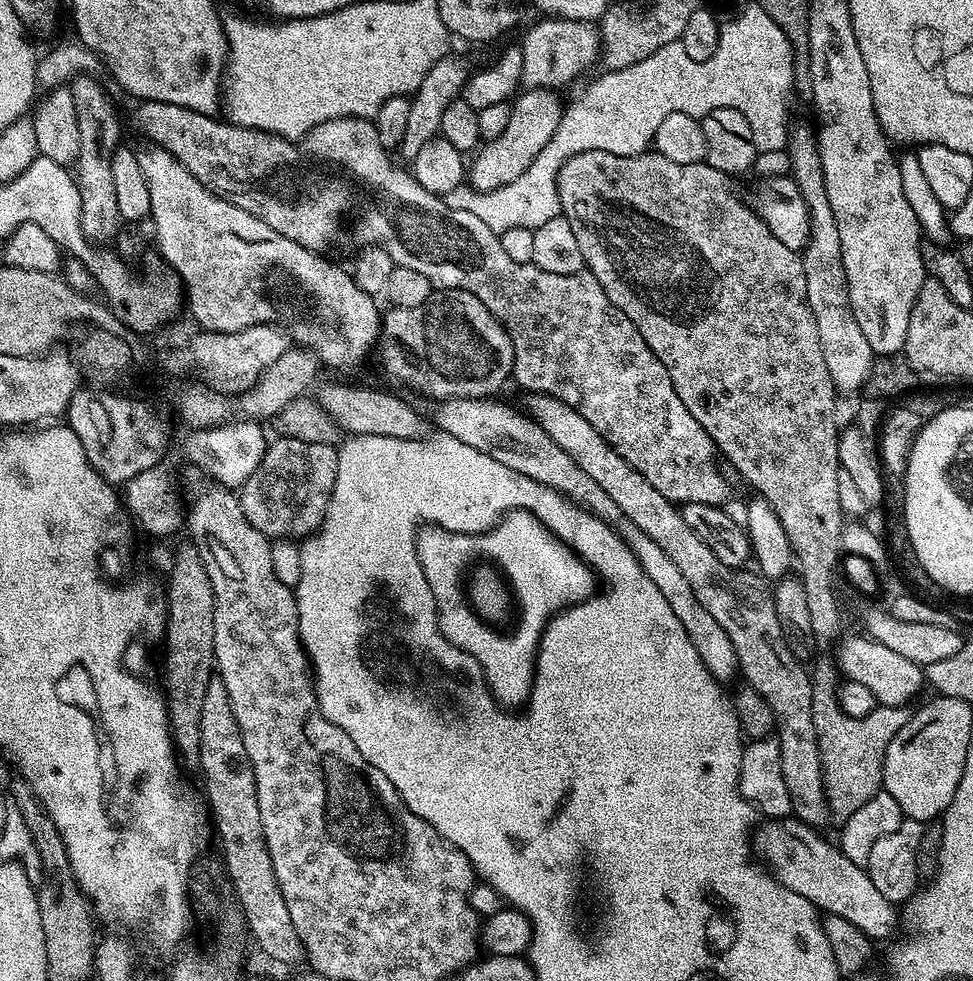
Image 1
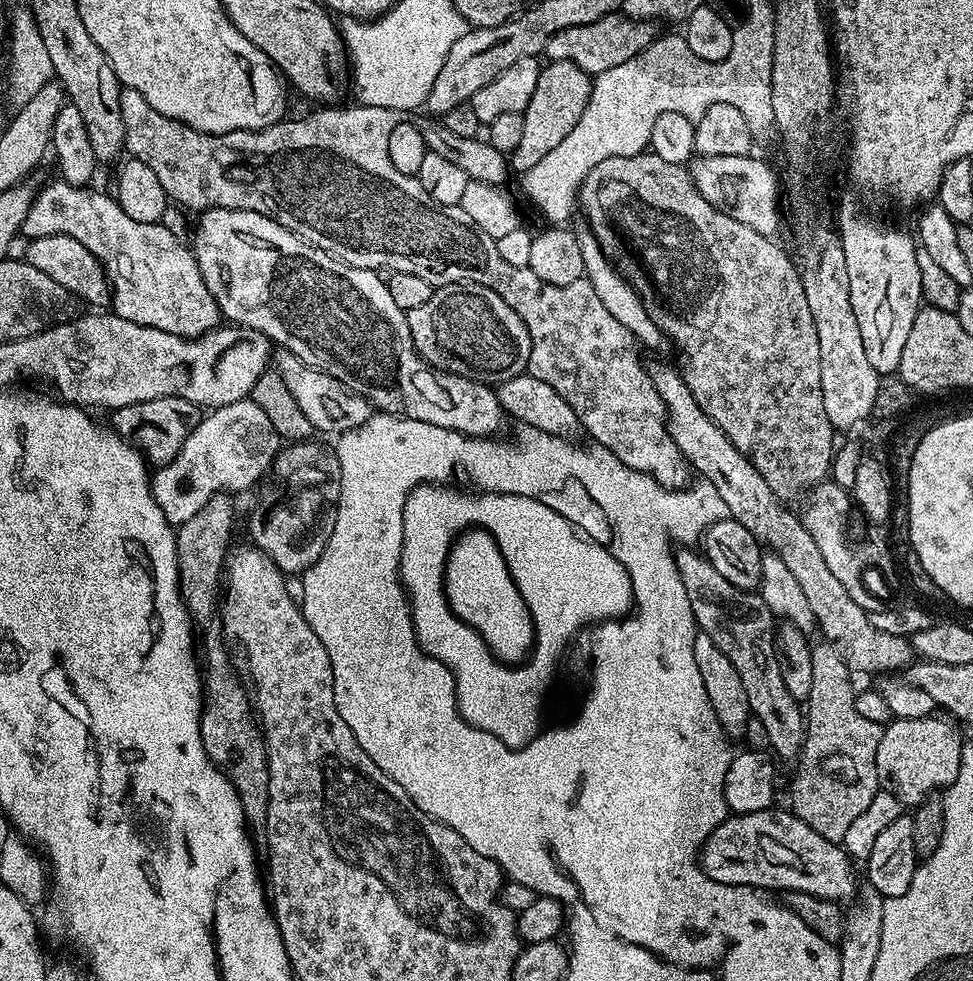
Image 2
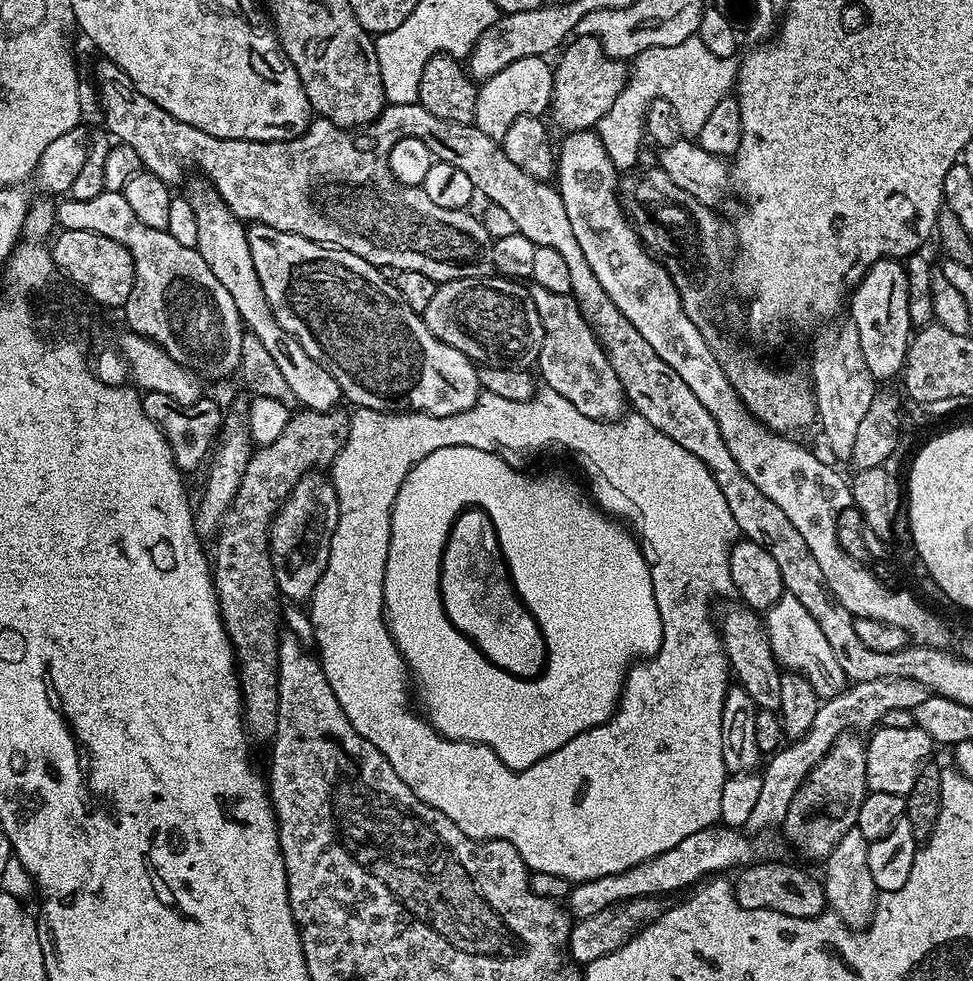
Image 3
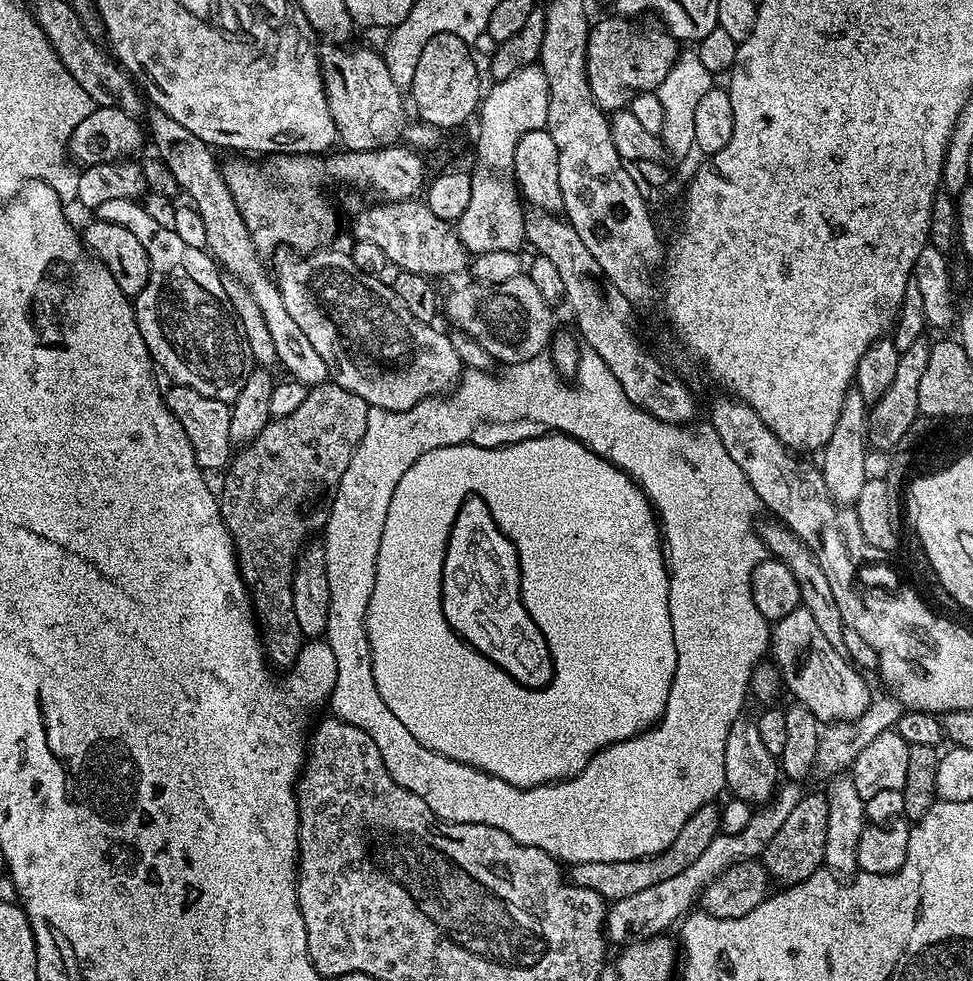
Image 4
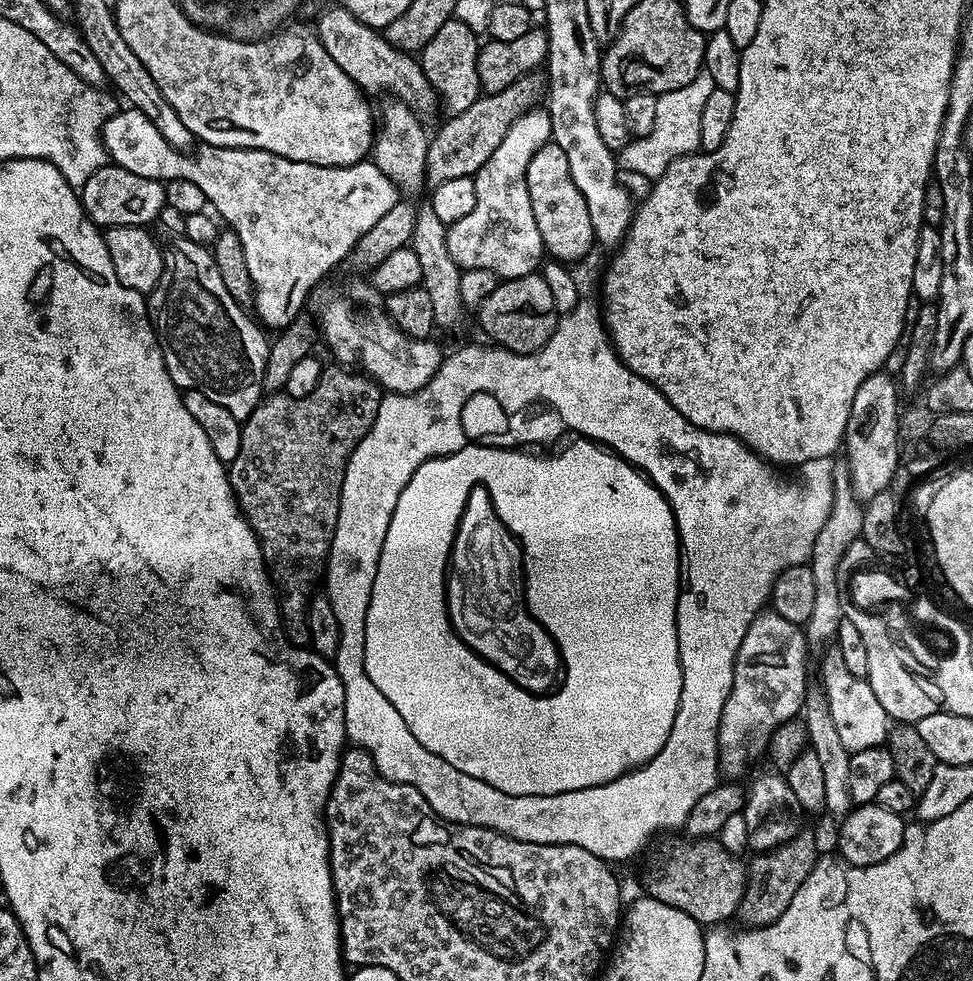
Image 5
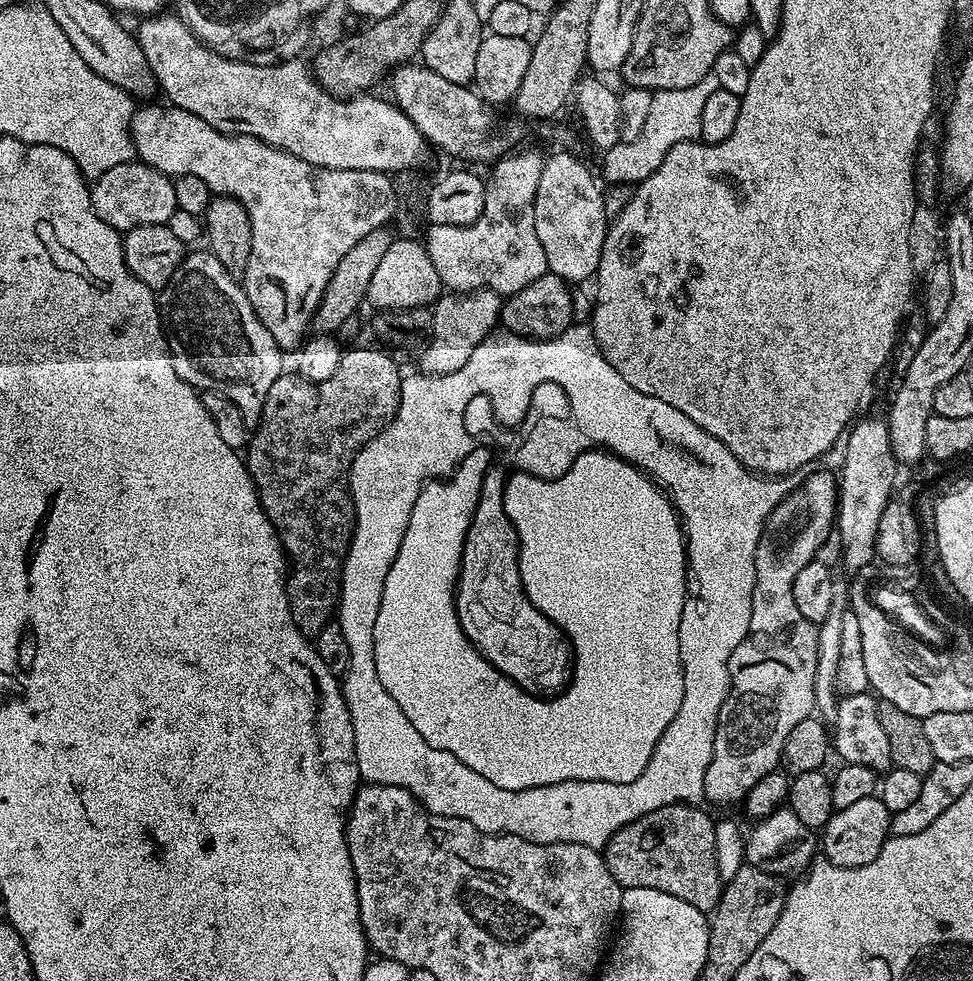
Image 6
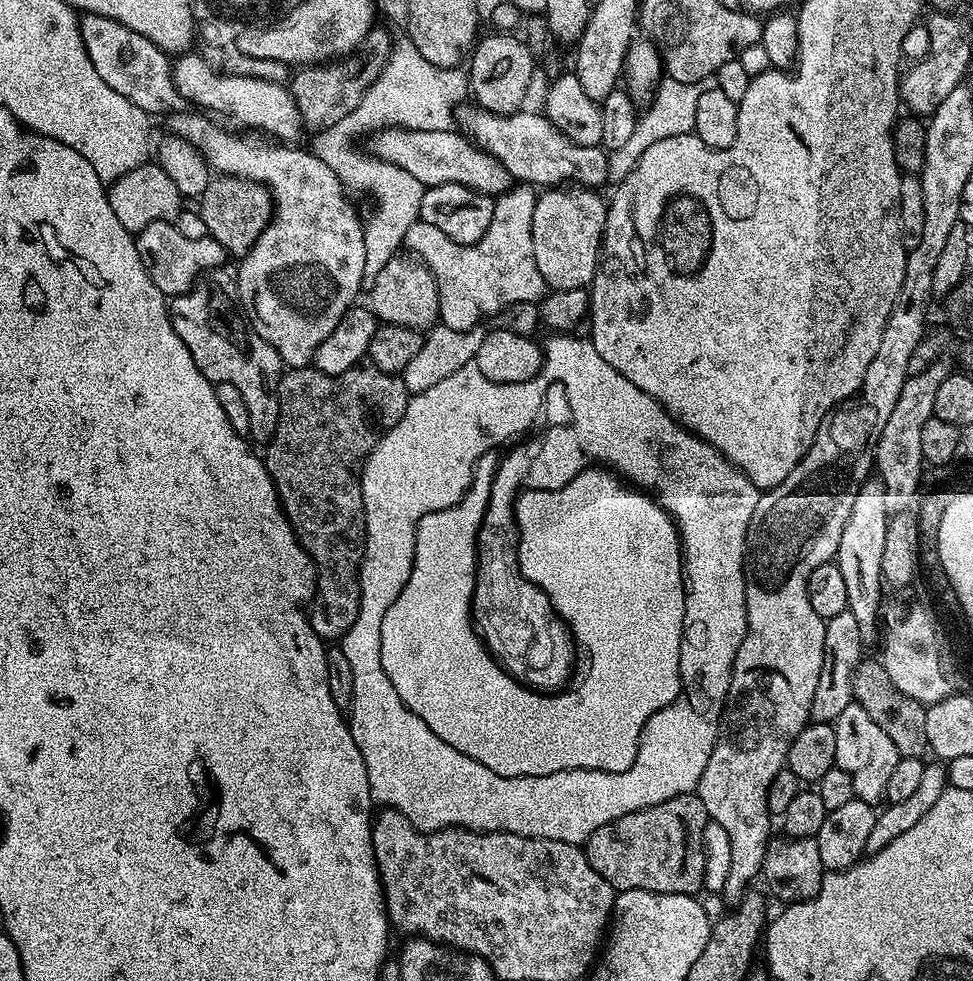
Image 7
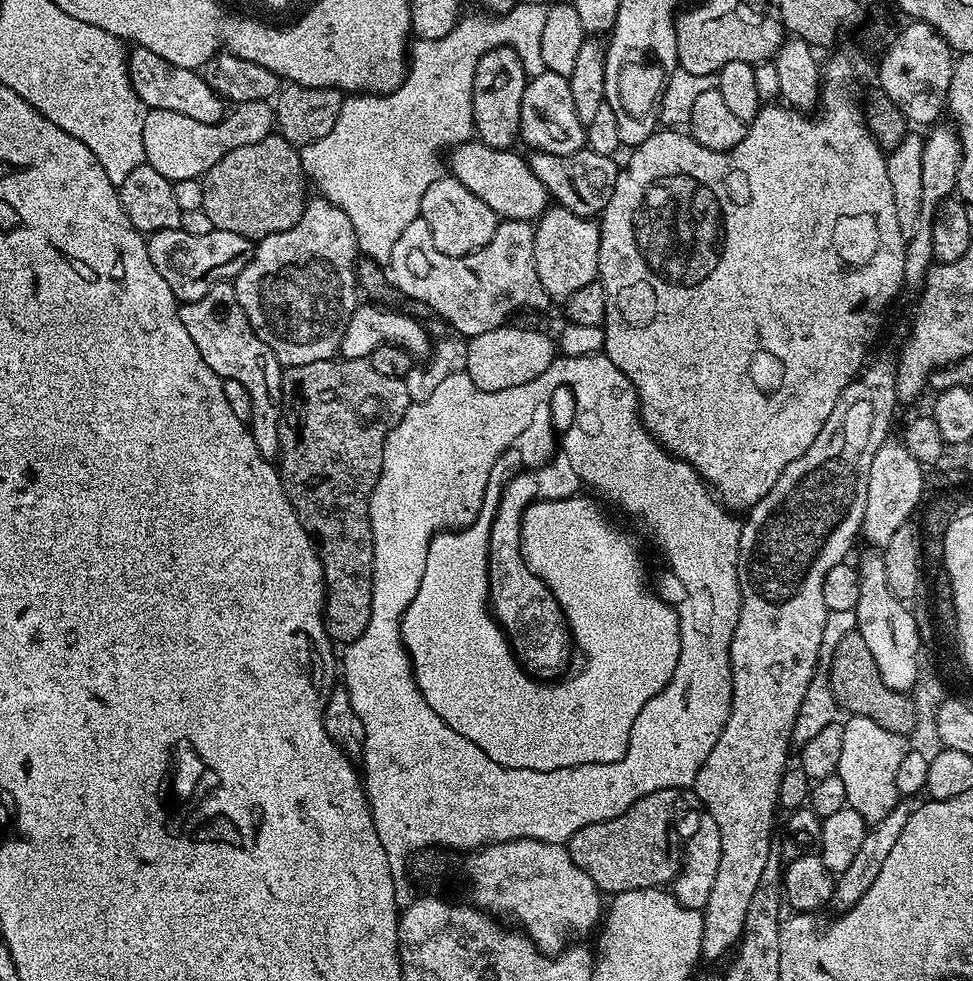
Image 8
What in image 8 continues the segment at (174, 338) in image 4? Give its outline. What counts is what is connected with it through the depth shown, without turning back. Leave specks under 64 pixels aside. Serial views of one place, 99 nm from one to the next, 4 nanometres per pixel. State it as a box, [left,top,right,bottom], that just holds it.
[180,283,284,461]

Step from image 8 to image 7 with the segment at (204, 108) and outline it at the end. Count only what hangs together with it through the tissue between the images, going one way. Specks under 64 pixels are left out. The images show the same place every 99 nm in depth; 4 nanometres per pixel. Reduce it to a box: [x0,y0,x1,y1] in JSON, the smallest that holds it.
[79,14,186,114]

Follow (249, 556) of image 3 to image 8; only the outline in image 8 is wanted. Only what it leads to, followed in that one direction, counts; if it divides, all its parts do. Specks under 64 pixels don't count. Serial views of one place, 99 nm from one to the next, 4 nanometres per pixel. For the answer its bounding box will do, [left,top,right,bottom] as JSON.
[278,358,413,646]

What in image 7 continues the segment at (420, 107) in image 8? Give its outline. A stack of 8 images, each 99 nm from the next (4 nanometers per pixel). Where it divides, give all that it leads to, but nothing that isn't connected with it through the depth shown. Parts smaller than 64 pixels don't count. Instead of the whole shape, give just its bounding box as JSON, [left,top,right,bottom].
[310,122,425,278]

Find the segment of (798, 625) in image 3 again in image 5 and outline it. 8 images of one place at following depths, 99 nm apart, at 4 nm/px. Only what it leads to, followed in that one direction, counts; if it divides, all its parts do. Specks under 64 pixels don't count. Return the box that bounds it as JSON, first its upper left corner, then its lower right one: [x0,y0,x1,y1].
[818,646,890,753]

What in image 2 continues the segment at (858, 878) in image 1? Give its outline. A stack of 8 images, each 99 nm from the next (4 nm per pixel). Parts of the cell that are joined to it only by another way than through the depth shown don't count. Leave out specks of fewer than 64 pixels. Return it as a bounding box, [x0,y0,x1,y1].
[698,809,854,902]

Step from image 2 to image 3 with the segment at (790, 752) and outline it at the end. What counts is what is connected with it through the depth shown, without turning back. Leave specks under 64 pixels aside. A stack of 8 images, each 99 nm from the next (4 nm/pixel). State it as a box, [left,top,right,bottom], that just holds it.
[714,602,781,710]

